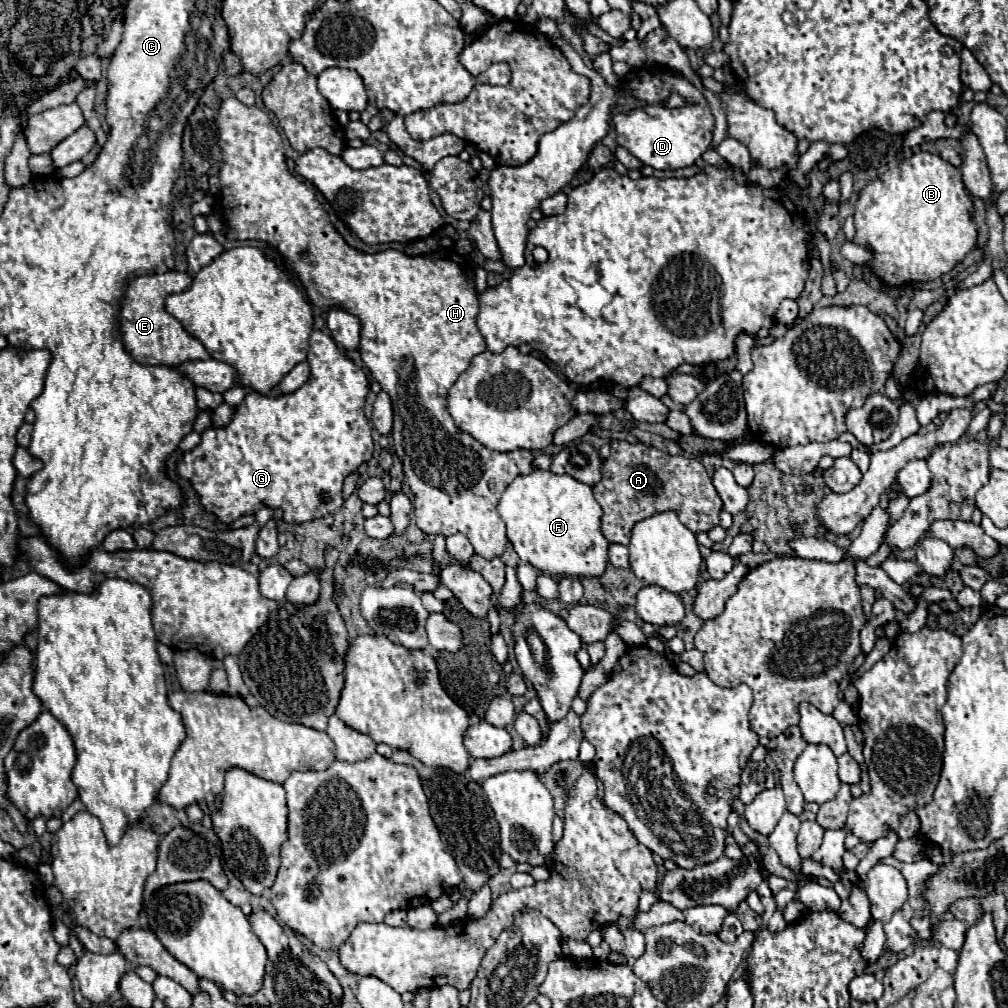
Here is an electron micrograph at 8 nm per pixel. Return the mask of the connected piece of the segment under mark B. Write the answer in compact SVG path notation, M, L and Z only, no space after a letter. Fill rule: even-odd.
M918 152L866 184L858 196L854 218L856 234L852 242L872 252L868 266L888 286L936 280L938 276L950 272L958 262L962 262L962 258L976 246L978 238L978 230L972 220L972 200L962 184L958 168L954 168L950 162L944 162L938 154L930 152Z

